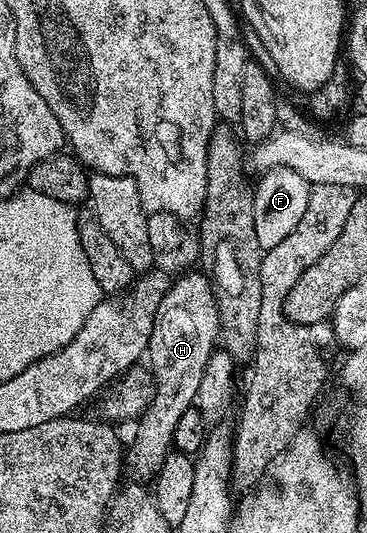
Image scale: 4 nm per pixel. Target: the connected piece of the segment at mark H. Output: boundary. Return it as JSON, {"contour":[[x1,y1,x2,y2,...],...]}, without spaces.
{"contour":[[193,272,180,274,164,293,160,307,156,311,152,335,146,349,145,359,153,376,153,394,150,405,143,410,143,414,134,424,135,440,126,448,125,463,137,478,147,481,154,480,161,469,161,461,165,461,165,457,173,450,173,429,177,429,177,421,181,421,185,409,194,407,194,398,197,396,197,389,200,388,201,377,204,376,205,367,209,365,210,355,220,342,218,307,211,283,202,272]]}

